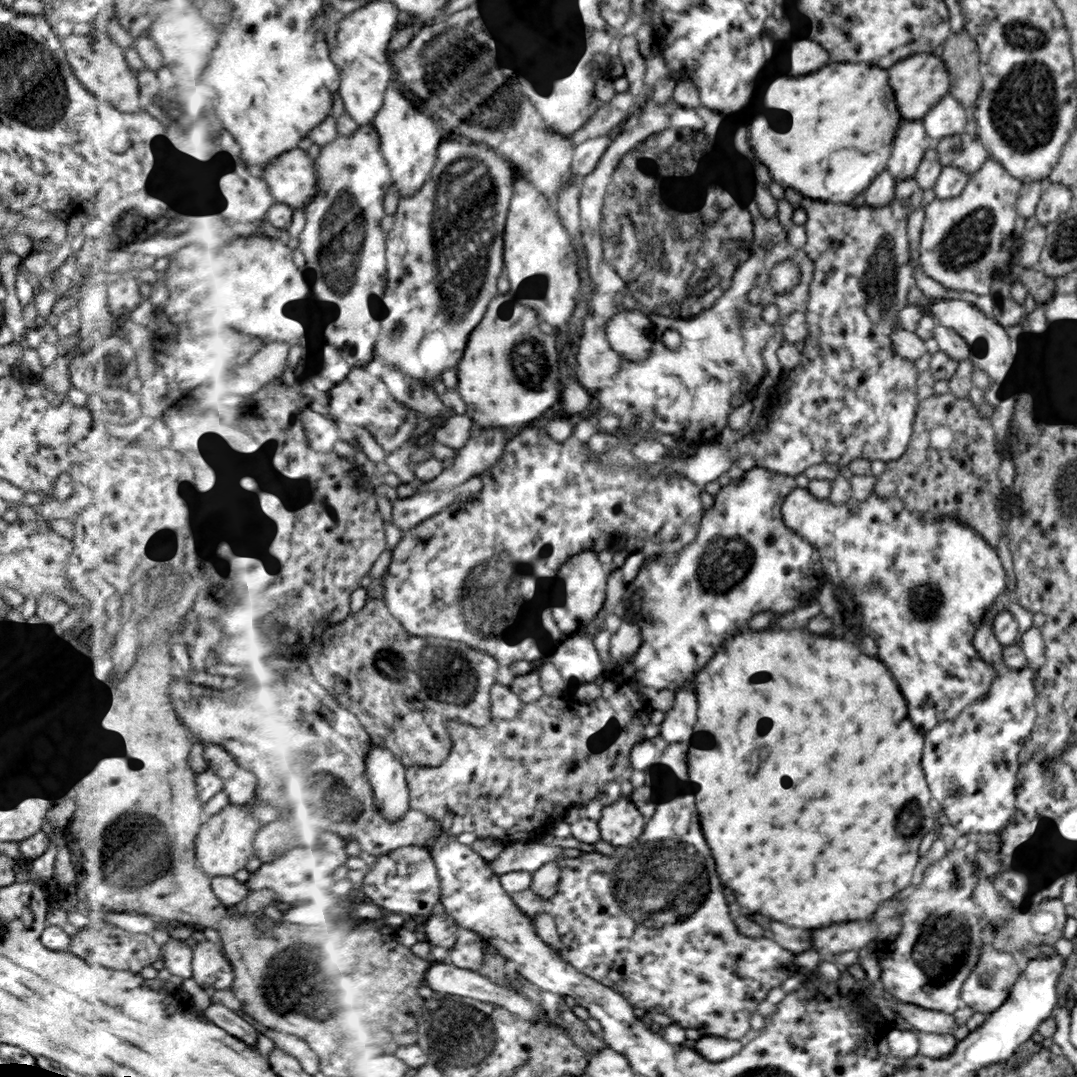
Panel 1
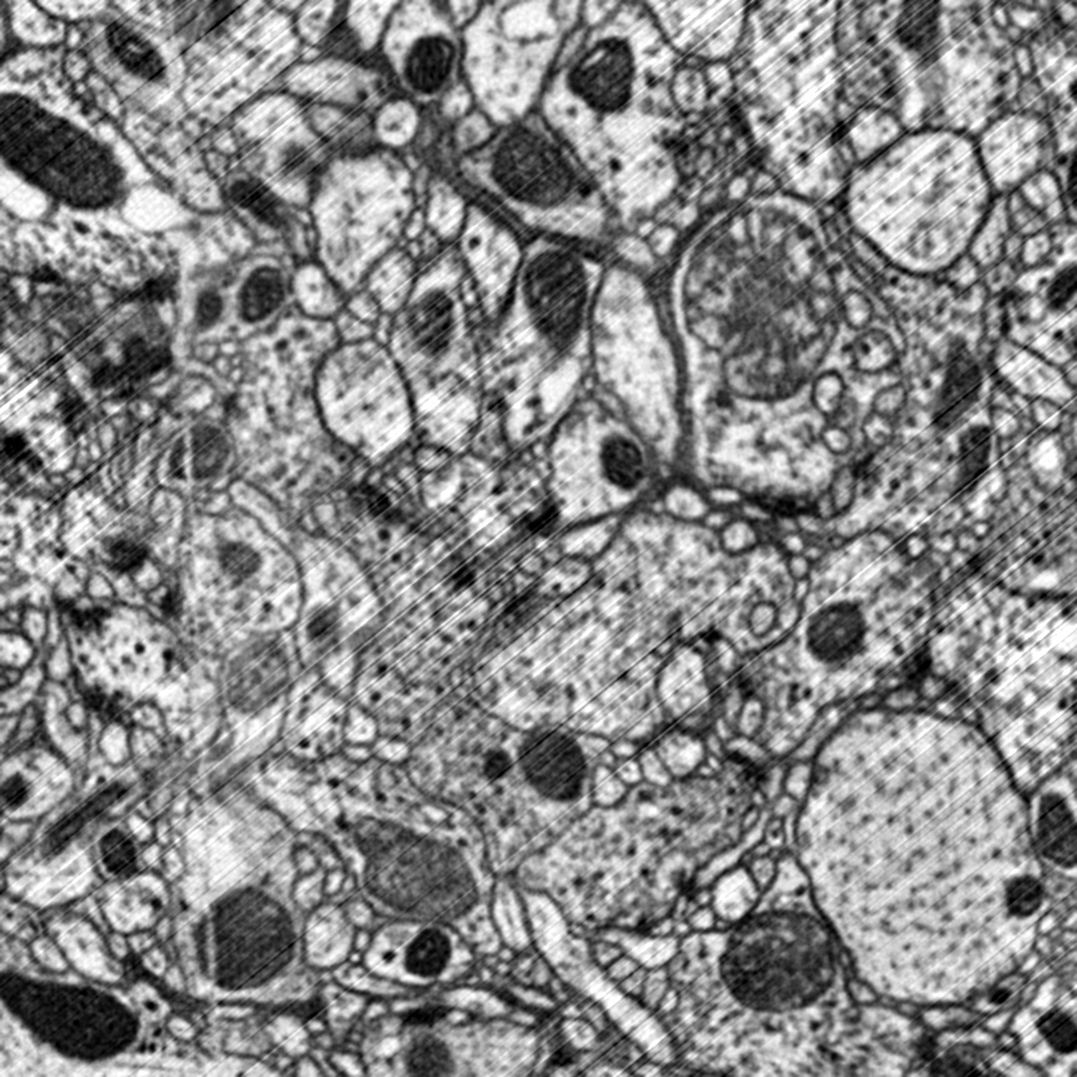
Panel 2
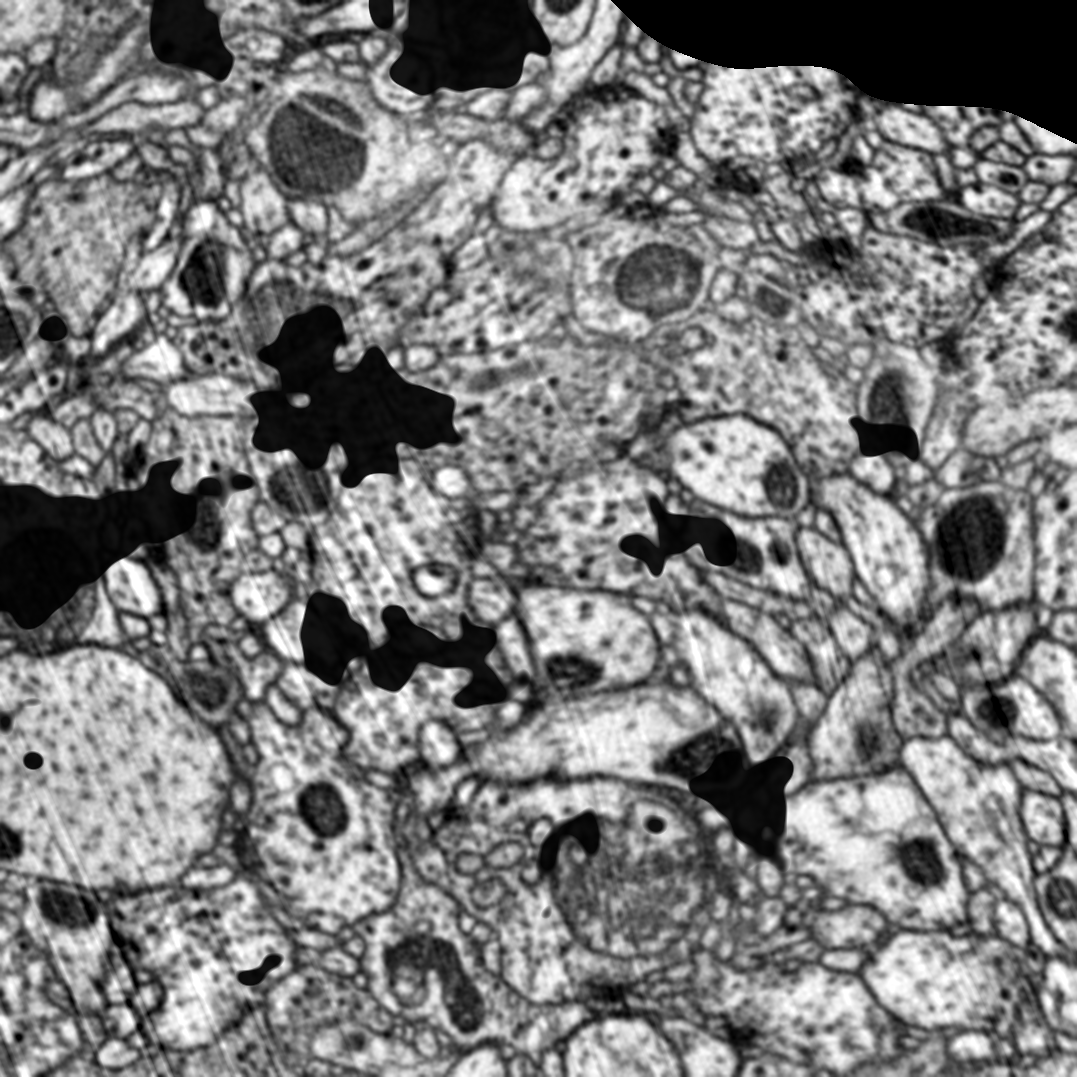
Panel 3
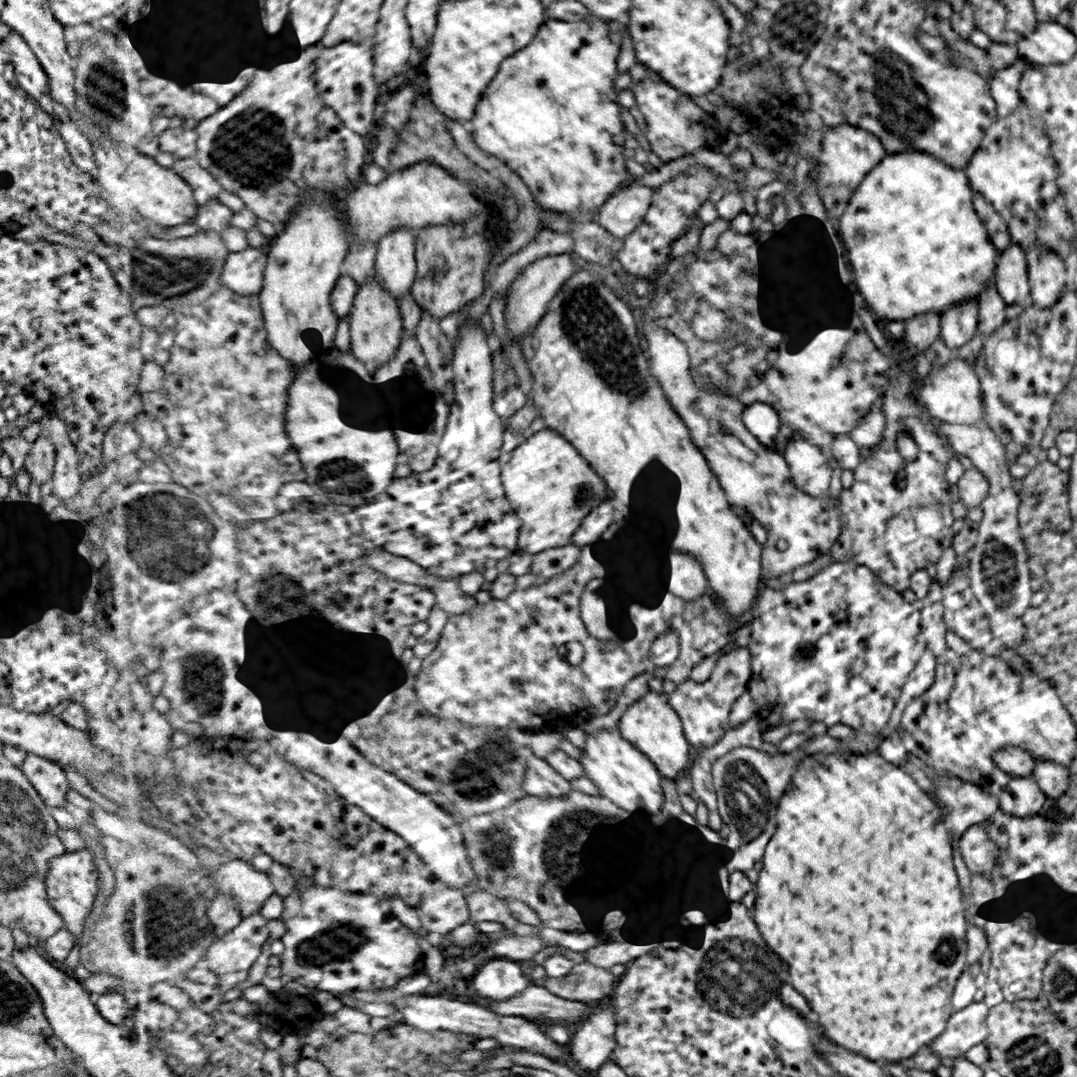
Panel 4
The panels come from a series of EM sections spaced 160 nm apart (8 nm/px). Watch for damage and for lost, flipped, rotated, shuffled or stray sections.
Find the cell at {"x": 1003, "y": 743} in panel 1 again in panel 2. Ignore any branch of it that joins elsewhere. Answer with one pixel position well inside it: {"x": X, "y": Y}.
{"x": 1074, "y": 816}

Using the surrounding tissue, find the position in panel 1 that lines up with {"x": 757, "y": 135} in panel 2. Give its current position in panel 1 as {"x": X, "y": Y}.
{"x": 681, "y": 56}

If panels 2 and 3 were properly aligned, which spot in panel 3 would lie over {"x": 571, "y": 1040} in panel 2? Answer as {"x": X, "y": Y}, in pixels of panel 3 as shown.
{"x": 57, "y": 360}

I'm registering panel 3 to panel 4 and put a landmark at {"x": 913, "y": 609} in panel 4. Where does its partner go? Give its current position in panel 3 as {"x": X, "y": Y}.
{"x": 330, "y": 940}

